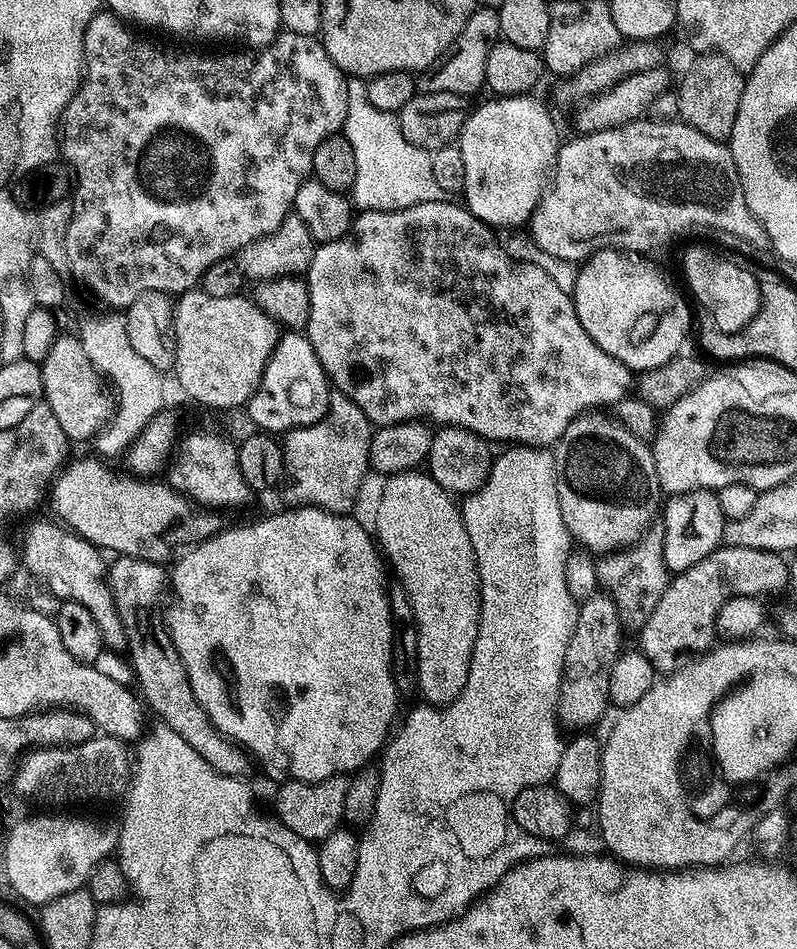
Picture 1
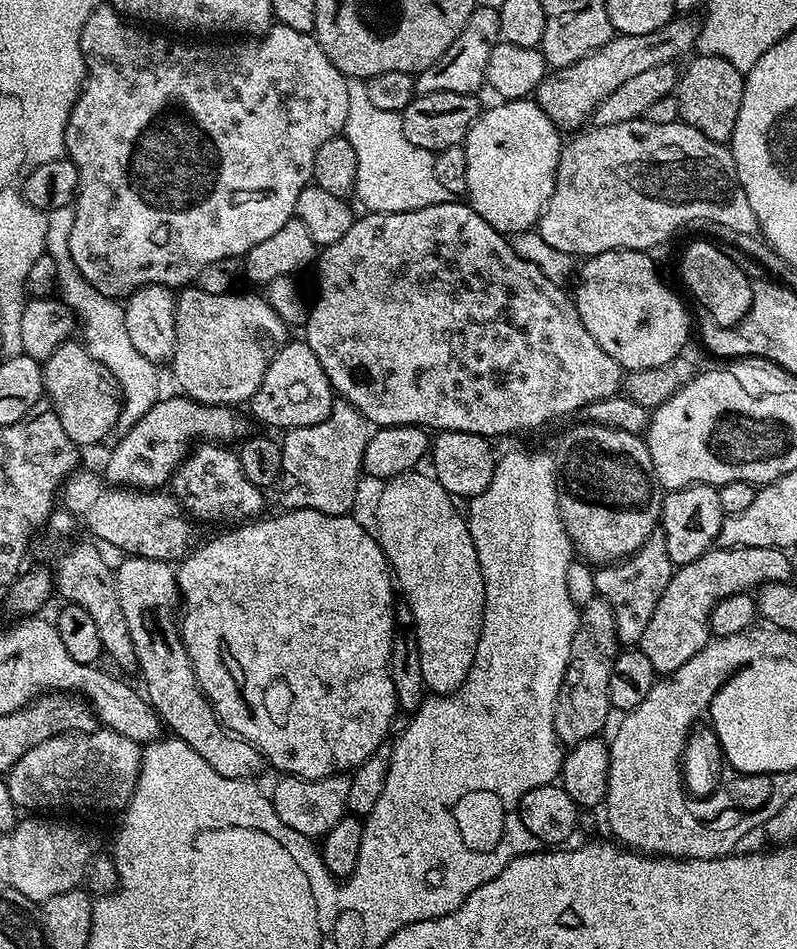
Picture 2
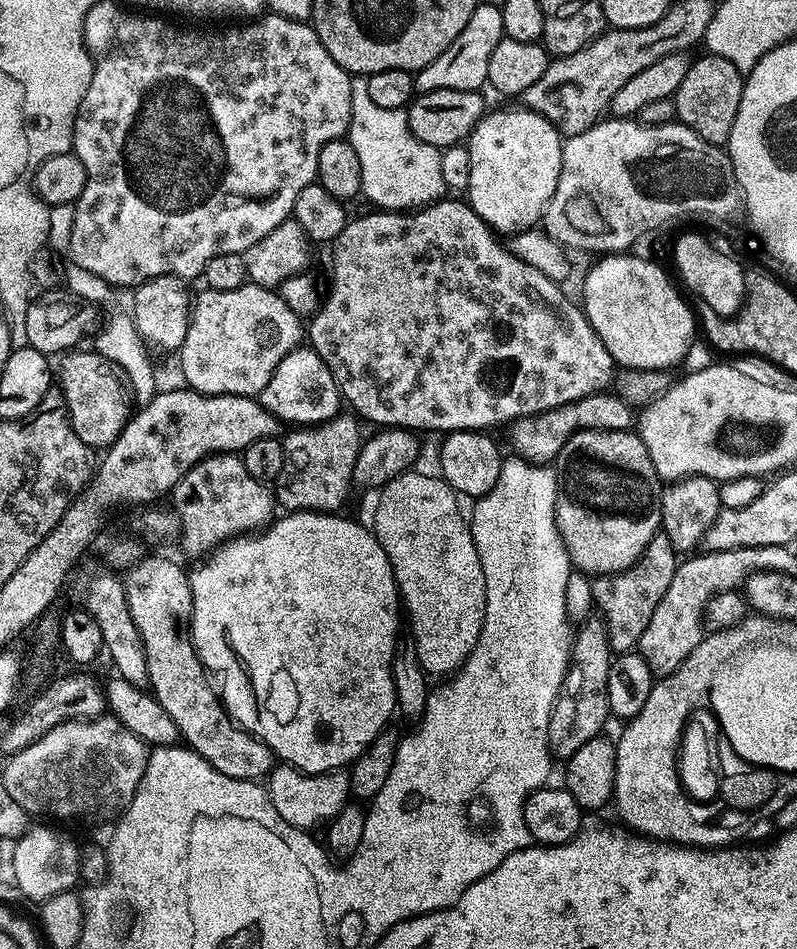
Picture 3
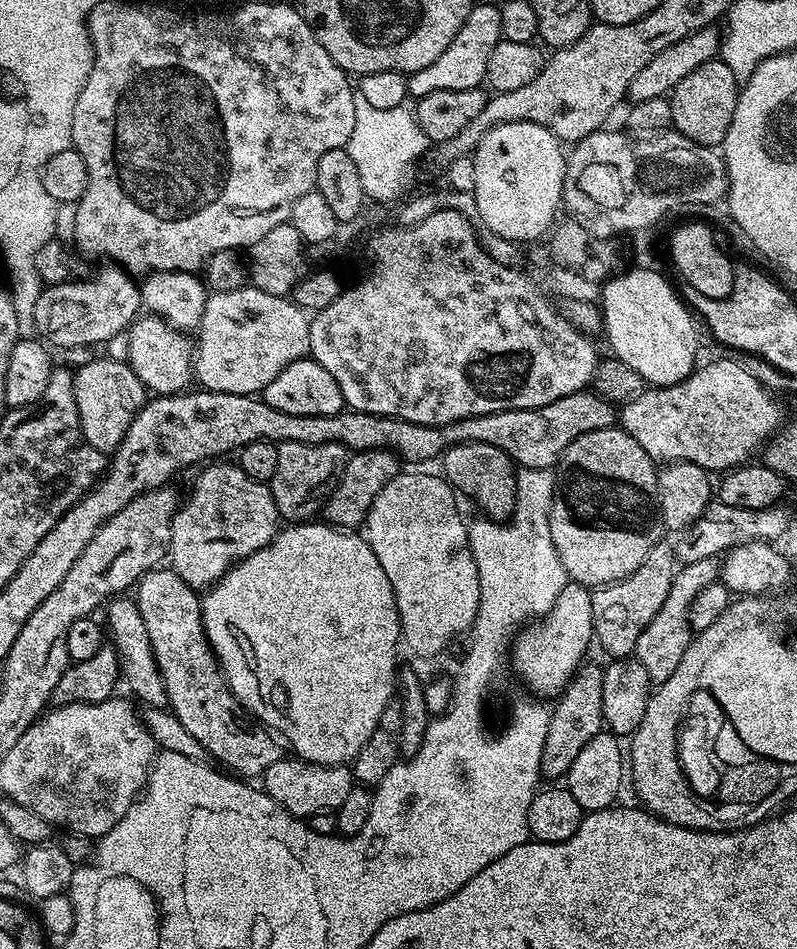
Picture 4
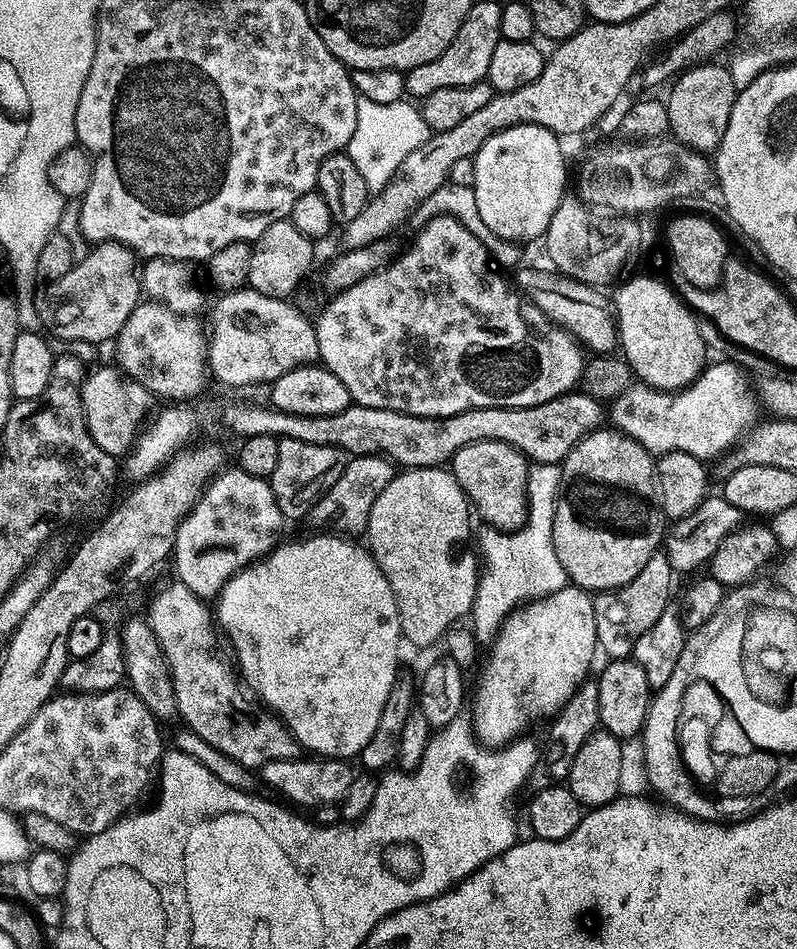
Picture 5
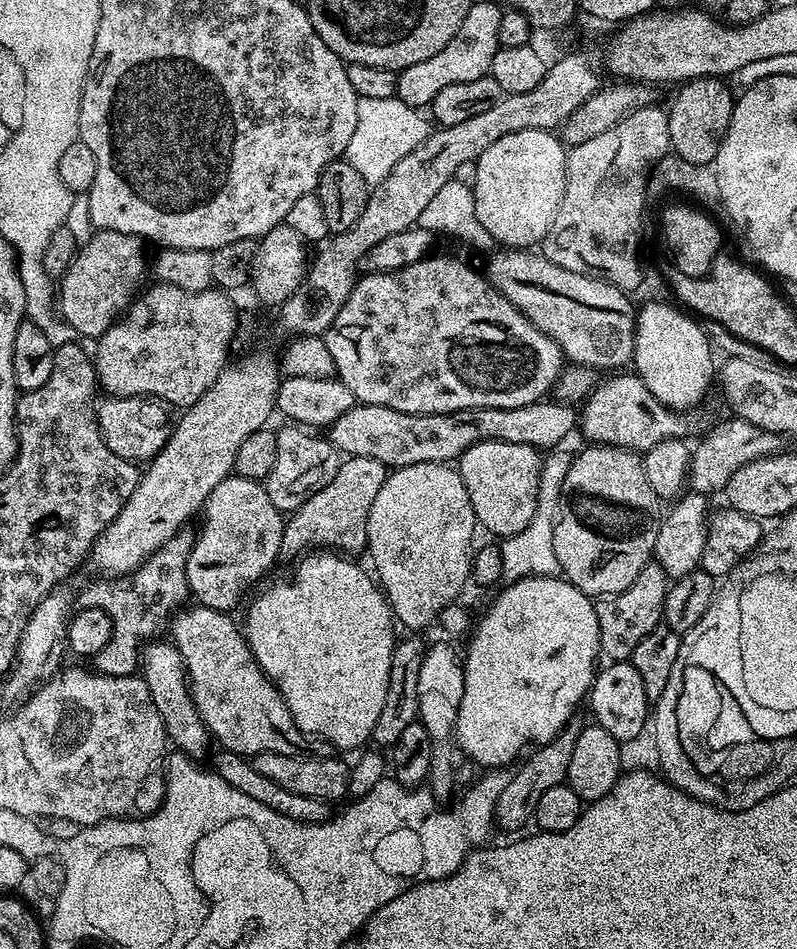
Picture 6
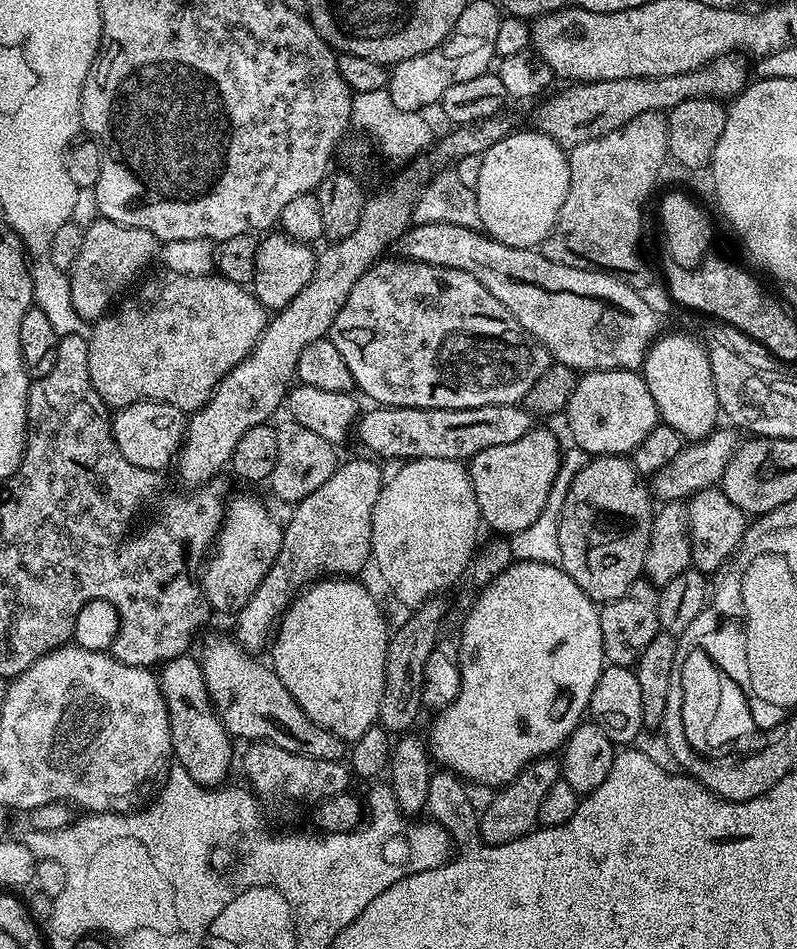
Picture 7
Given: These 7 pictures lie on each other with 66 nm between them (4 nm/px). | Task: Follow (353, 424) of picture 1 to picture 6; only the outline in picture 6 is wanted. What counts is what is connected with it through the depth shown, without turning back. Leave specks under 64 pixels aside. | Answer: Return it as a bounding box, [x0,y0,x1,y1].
[263,426,342,514]

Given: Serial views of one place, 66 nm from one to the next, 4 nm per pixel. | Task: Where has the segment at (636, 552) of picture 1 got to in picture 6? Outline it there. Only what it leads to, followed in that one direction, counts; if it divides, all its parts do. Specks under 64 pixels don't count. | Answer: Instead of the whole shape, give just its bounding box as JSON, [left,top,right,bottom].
[595,562,669,662]

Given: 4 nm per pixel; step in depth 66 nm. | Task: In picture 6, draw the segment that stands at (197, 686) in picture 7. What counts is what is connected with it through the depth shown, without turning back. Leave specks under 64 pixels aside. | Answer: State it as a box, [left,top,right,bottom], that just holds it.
[142,642,210,761]

